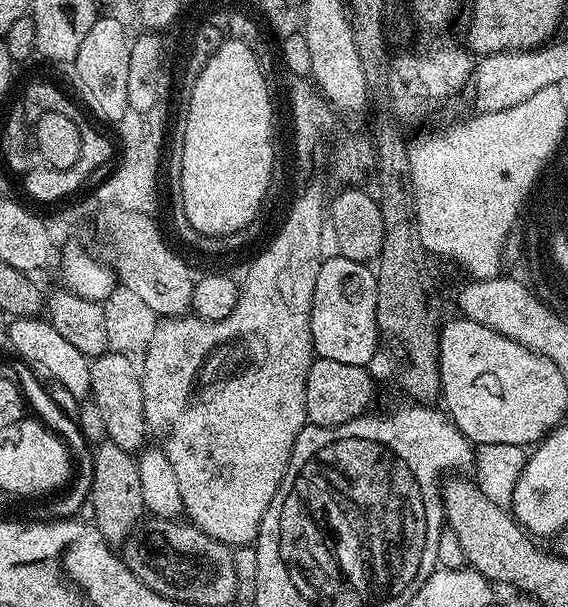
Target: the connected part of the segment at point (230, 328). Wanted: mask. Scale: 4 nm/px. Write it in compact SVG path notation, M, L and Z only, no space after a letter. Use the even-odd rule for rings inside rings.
M307 205L295 207L290 222L283 227L282 235L275 239L274 245L263 250L264 257L259 262L252 261L254 270L247 279L245 292L239 292L239 300L229 317L221 321L206 323L204 319L194 317L175 317L170 323L165 323L155 335L147 359L146 378L143 381L143 400L145 401L145 417L150 434L161 441L165 457L169 457L169 465L173 465L173 473L177 473L177 486L181 488L181 501L186 518L195 526L201 528L209 537L221 541L232 549L254 544L259 537L263 515L269 509L277 489L287 472L287 466L293 453L293 445L303 428L308 426L307 406L305 405L305 389L309 369L315 355L315 346L311 336L311 306L313 305L313 289L317 285L317 273L321 269L325 252L323 238L325 231L319 228L319 209L307 211Z

